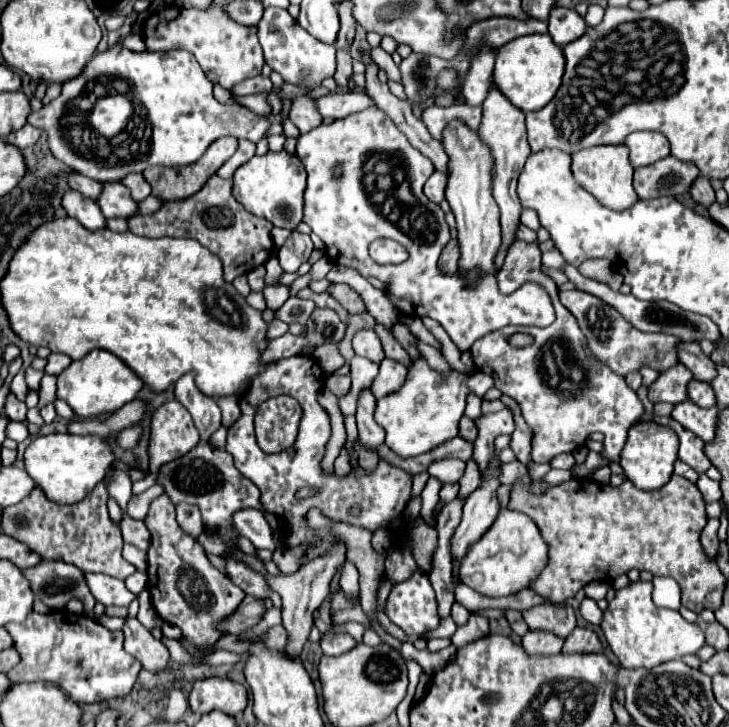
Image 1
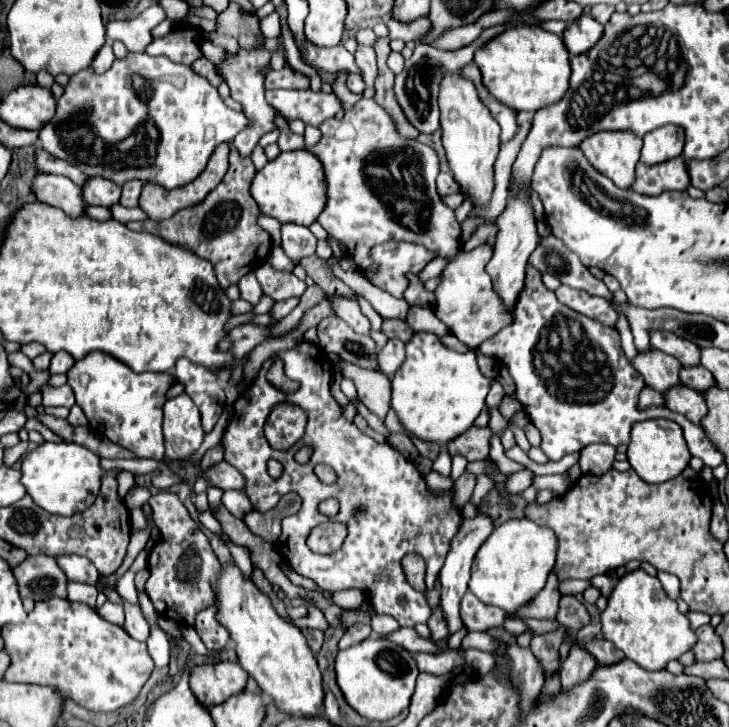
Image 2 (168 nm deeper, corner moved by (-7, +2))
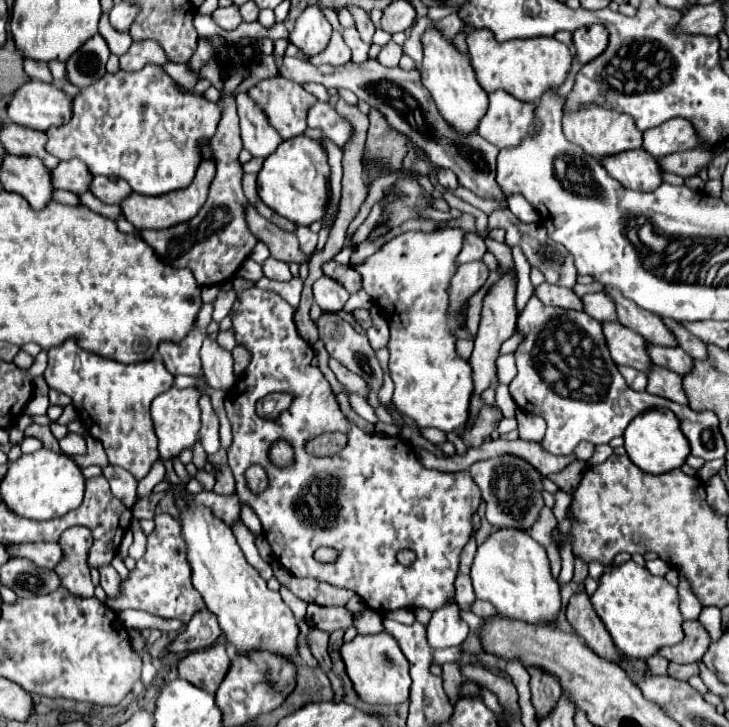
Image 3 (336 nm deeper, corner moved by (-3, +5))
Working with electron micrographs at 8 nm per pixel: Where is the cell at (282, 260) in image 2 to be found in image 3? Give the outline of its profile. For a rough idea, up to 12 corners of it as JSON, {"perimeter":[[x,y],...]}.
{"perimeter":[[269,257],[264,276],[281,282],[293,277],[287,263]]}

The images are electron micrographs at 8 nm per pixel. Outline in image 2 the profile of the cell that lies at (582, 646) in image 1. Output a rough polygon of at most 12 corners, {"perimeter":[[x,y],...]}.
{"perimeter":[[573,646],[561,668],[561,686],[587,680],[597,666],[587,648]]}

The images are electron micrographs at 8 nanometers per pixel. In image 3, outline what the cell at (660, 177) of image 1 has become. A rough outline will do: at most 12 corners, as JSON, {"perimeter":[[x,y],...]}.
{"perimeter":[[645,149],[601,165],[625,189],[653,191],[661,169]]}

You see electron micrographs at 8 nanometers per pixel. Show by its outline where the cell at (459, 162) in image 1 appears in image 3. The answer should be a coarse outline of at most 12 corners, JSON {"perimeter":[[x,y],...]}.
{"perimeter":[[435,25],[423,37],[423,85],[441,115],[473,133],[487,111],[467,55]]}

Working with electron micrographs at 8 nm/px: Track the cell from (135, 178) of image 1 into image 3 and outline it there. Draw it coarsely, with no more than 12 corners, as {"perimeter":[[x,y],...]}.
{"perimeter":[[93,177],[89,191],[103,203],[117,205],[131,193],[125,181]]}

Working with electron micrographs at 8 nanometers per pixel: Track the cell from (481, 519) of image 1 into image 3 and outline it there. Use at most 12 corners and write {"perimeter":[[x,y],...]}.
{"perimeter":[[459,605],[437,609],[427,625],[431,649],[461,645],[469,627]]}

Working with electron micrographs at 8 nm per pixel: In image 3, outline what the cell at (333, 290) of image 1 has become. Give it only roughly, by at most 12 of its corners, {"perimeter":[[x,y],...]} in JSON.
{"perimeter":[[245,205],[249,231],[269,247],[273,259],[303,263],[295,233],[269,223]]}

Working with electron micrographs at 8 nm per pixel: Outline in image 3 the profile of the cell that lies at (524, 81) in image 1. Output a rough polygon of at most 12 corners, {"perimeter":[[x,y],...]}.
{"perimeter":[[467,35],[479,85],[539,101],[571,69],[553,37]]}

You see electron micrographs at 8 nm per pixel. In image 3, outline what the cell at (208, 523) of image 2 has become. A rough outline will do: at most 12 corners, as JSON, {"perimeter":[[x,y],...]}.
{"perimeter":[[75,433],[59,441],[69,455],[87,452],[85,437]]}

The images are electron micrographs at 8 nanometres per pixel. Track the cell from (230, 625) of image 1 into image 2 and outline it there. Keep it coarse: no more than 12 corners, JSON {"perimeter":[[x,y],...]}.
{"perimeter":[[217,606],[197,614],[193,626],[209,650],[229,642]]}

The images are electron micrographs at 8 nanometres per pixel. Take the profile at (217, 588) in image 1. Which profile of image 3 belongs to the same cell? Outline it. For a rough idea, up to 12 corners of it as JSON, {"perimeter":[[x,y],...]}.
{"perimeter":[[157,515],[111,609],[183,625],[205,607],[181,525]]}

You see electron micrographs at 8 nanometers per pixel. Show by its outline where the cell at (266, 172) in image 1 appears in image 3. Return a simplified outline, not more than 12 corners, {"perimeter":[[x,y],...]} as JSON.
{"perimeter":[[285,139],[257,193],[295,225],[321,221],[329,163],[321,139]]}

